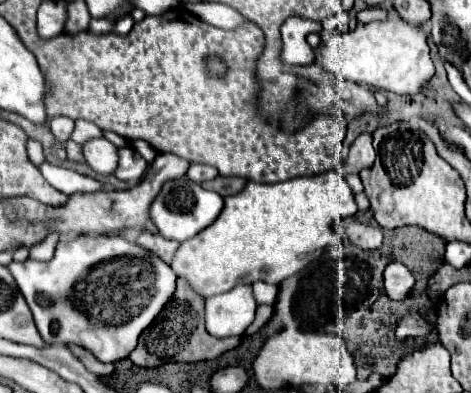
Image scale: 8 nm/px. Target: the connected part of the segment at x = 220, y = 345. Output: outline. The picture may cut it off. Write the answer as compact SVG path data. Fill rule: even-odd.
M177 278L177 290L159 316L151 322L151 326L139 336L137 348L131 352L131 362L137 366L153 368L167 362L199 362L213 360L223 352L235 348L237 336L233 338L213 338L205 330L205 298L191 290L189 282Z

